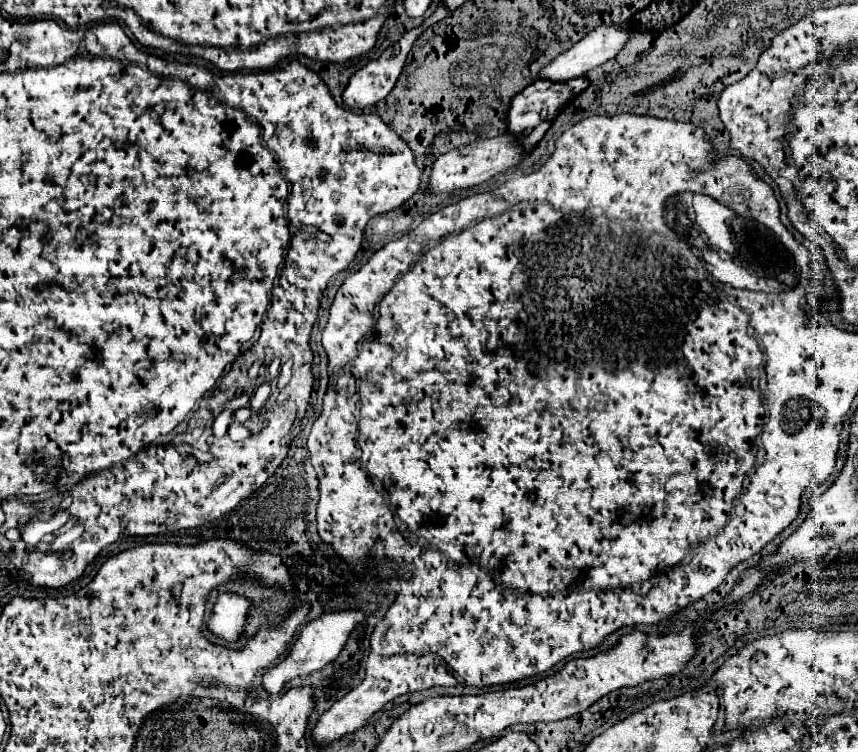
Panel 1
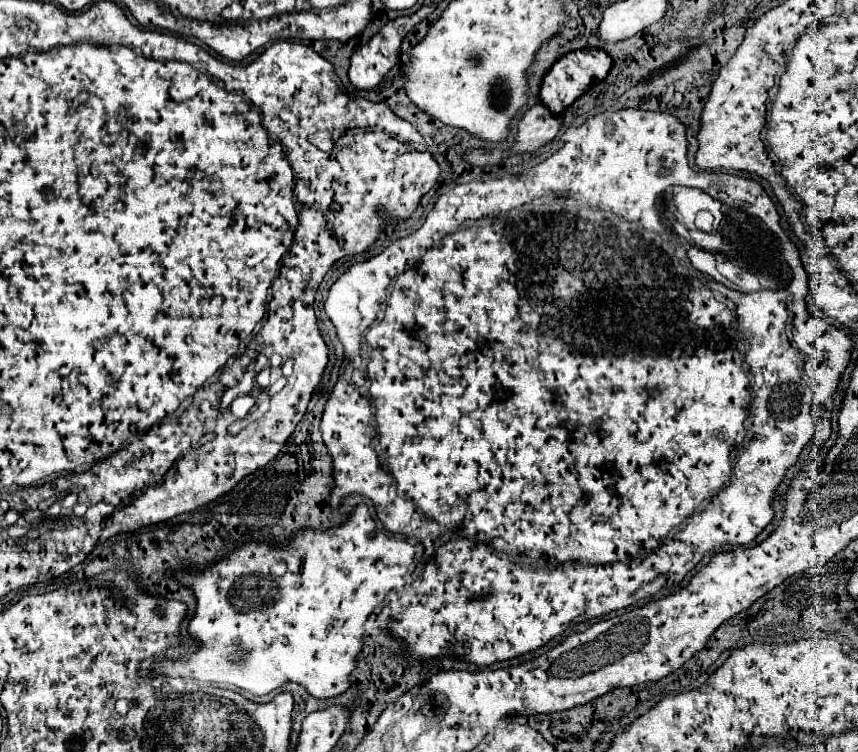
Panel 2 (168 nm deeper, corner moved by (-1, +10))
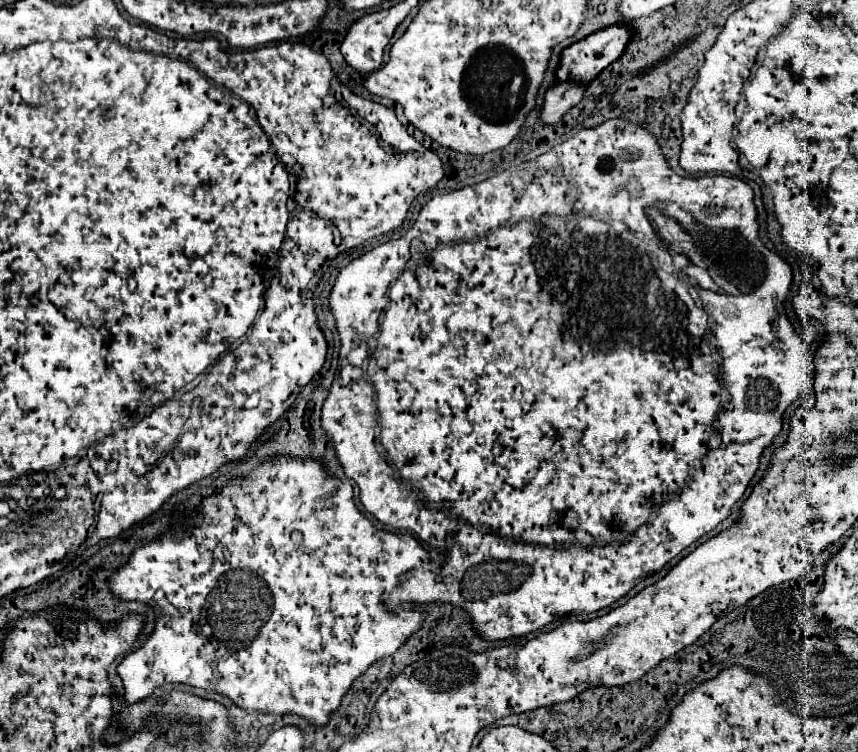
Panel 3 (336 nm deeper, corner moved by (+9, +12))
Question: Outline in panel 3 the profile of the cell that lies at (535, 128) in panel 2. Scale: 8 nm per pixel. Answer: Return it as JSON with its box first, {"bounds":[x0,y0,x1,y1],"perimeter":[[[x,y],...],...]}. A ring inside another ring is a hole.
{"bounds":[540,83,584,125],"perimeter":[[[560,83],[546,91],[544,105],[540,109],[540,121],[544,125],[556,125],[562,115],[574,107],[584,93],[584,85],[580,83]]]}

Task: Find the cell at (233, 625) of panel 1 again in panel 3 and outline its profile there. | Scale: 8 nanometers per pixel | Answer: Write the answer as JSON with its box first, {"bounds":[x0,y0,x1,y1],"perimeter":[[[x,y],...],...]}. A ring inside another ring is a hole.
{"bounds":[110,457,430,725],"perimeter":[[[274,457],[264,461],[256,471],[246,475],[244,479],[234,479],[230,485],[226,485],[218,495],[212,499],[206,499],[200,505],[196,521],[192,519],[192,525],[186,525],[180,537],[164,537],[158,541],[152,541],[146,547],[140,547],[132,553],[130,561],[110,577],[112,593],[120,599],[128,601],[144,601],[152,607],[156,607],[156,629],[150,635],[150,639],[140,647],[138,651],[124,657],[120,667],[116,669],[124,683],[124,697],[128,703],[142,701],[152,693],[154,687],[164,683],[184,683],[194,685],[218,693],[226,693],[234,703],[238,703],[244,709],[260,709],[268,713],[296,713],[304,719],[308,719],[314,725],[326,725],[332,711],[338,709],[344,693],[350,689],[354,679],[362,675],[374,661],[392,655],[422,623],[426,621],[426,613],[418,613],[414,609],[400,607],[398,613],[388,613],[382,605],[382,595],[392,591],[398,583],[398,575],[426,567],[430,561],[426,549],[408,533],[390,533],[384,529],[376,529],[354,505],[352,499],[352,487],[342,485],[342,481],[328,477],[320,465],[320,461],[314,459],[286,459],[286,457]]]}

